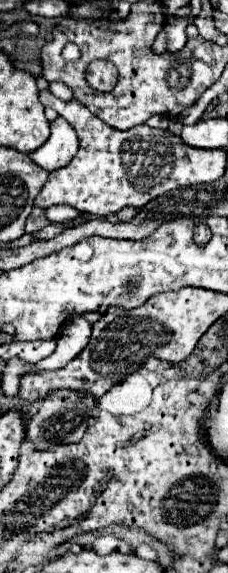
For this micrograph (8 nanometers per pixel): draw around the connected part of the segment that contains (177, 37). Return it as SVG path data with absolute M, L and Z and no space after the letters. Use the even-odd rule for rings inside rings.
M170 16L166 20L166 26L164 26L164 32L166 32L166 50L168 52L178 52L184 48L186 44L186 32L184 28L192 22L192 18L174 18Z

